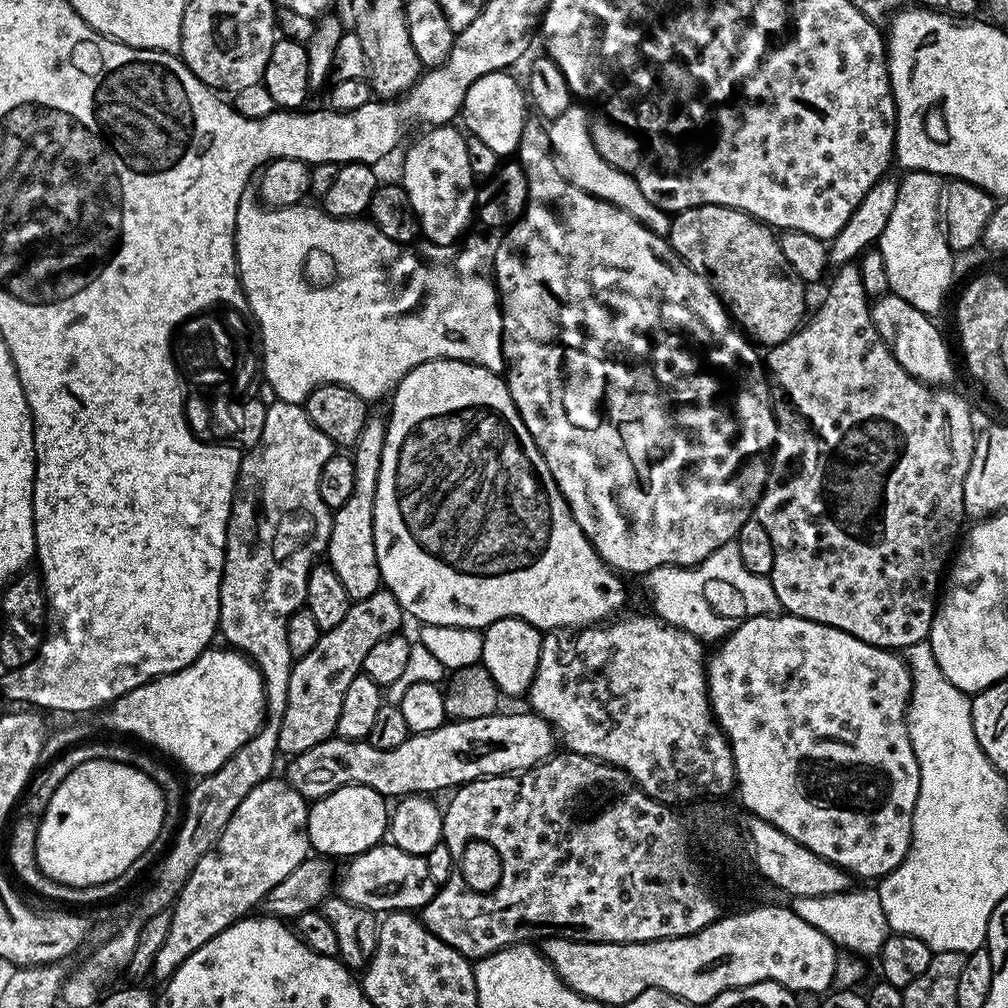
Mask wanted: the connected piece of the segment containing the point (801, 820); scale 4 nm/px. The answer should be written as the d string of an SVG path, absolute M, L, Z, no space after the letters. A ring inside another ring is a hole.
M773 614L770 616L749 616L746 622L742 622L736 629L723 640L715 645L716 653L709 655L706 660L708 670L708 700L712 703L712 715L716 717L716 723L720 725L720 729L724 731L724 736L728 739L728 745L732 751L734 758L734 766L736 767L736 783L738 785L738 793L740 792L740 800L749 809L751 815L762 818L766 822L770 822L778 830L782 830L782 834L786 834L790 838L794 838L794 842L798 842L802 846L806 846L806 850L810 850L814 854L818 854L824 860L838 865L845 872L853 877L861 876L861 881L876 882L885 876L889 876L893 870L906 858L908 849L912 846L912 819L914 818L914 806L918 802L918 790L920 789L920 771L918 770L918 758L912 749L912 743L908 737L908 700L912 696L912 672L908 669L905 657L897 654L895 651L879 648L878 646L870 646L866 642L862 642L858 638L854 638L854 634L846 634L842 630L838 630L834 626L826 626L819 624L813 620L806 618L798 618L797 616L789 616L787 614Z

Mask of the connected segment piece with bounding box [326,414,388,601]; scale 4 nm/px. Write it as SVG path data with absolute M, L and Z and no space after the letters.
M369 415L362 434L358 434L350 455L354 462L354 494L350 494L346 506L332 513L332 529L328 539L326 562L338 574L346 594L351 600L370 598L370 594L381 591L382 581L378 554L374 546L374 498L378 490L378 470L382 470L382 450L388 429L385 417Z

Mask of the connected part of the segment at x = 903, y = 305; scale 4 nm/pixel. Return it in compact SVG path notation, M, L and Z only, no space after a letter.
M885 294L877 296L871 301L872 321L880 335L890 338L892 353L898 362L916 380L923 380L925 384L944 386L952 376L952 356L948 353L948 344L942 333L936 329L936 320L927 316L922 310L910 306L901 296Z

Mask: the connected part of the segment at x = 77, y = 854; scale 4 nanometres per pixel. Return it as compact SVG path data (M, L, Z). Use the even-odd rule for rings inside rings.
M108 759L82 762L66 778L62 786L54 790L54 798L42 809L40 829L36 839L36 857L44 874L54 878L61 886L93 888L121 879L132 868L132 863L165 831L164 819L170 814L170 805L164 800L164 792L133 764L110 762Z

